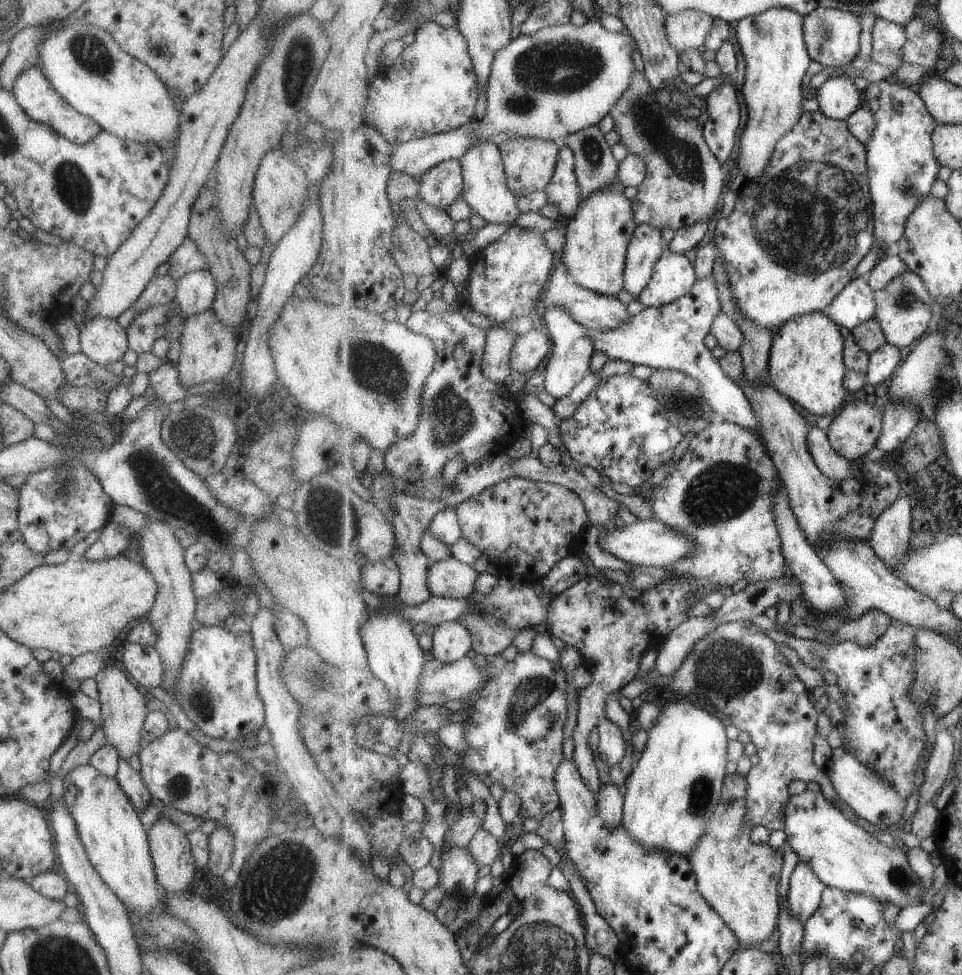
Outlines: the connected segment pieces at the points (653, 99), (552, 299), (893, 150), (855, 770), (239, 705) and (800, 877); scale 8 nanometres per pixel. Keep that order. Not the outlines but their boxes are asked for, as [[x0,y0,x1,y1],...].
[[611,71,726,231],[541,262,631,331],[865,78,941,254],[825,752,907,828],[172,615,264,741],[789,860,828,925]]

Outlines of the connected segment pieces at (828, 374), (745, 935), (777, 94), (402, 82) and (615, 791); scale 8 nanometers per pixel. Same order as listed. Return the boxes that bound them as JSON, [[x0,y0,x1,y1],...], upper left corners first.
[[770,311,848,416],[689,773,784,947],[736,7,815,179],[365,21,480,146],[596,785,625,829]]

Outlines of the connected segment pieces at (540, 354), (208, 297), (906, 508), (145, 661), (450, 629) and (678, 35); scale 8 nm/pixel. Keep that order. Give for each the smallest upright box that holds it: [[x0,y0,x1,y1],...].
[[512,330,552,373],[173,269,215,318],[869,494,915,568],[116,643,162,688],[430,621,472,663],[666,9,717,54]]

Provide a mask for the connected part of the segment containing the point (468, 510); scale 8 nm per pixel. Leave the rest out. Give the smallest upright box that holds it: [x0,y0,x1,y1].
[456,477,588,580]

